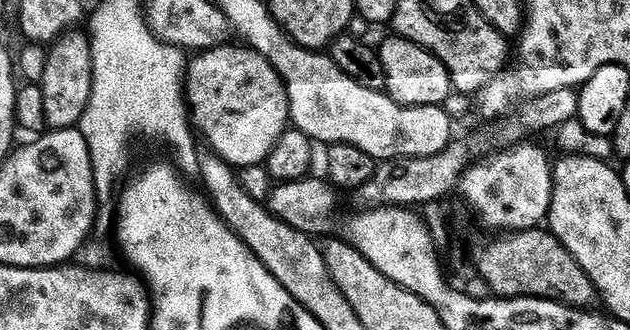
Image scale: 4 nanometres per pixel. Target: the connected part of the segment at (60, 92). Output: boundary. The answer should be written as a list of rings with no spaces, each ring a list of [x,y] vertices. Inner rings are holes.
[[[69,31],[47,51],[44,77],[41,84],[44,124],[50,130],[63,130],[78,126],[89,105],[93,89],[94,69],[91,67],[91,49],[88,36],[79,31]]]

